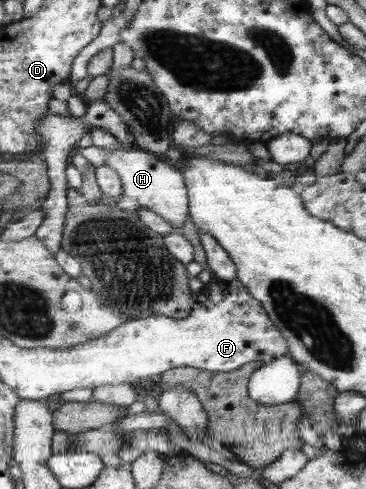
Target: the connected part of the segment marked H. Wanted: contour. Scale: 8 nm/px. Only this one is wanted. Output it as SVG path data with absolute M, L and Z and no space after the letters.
M93 144L80 150L97 167L111 167L122 179L122 193L133 205L140 205L154 211L171 224L175 230L185 225L190 215L189 190L186 188L185 176L174 166L164 162L151 152L134 147L131 150L119 149L115 152L105 150Z

